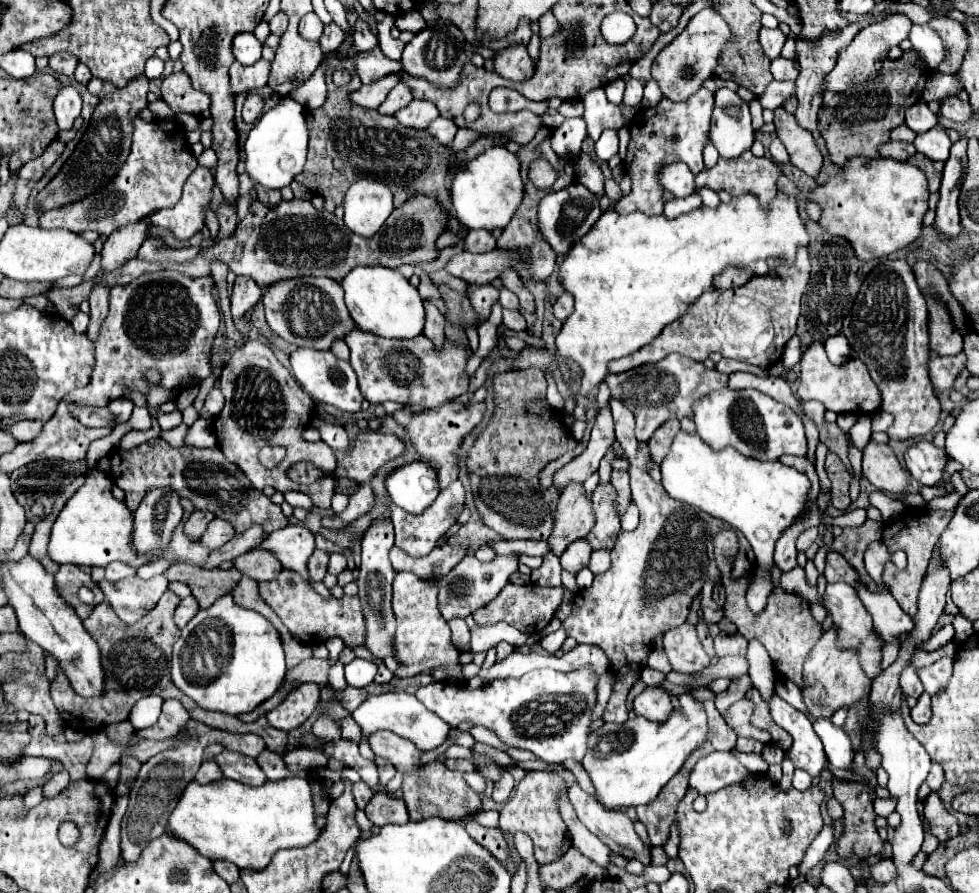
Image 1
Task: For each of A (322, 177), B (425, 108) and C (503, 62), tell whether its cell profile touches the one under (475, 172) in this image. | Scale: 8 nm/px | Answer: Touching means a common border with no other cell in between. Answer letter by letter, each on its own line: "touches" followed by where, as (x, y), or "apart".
A: touches (453, 208)
B: apart
C: apart

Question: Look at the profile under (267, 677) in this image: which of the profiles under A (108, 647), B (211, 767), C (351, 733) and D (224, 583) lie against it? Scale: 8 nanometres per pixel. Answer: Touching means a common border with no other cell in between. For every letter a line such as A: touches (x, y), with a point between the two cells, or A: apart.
A: touches (185, 693)
B: apart
C: apart
D: touches (215, 601)

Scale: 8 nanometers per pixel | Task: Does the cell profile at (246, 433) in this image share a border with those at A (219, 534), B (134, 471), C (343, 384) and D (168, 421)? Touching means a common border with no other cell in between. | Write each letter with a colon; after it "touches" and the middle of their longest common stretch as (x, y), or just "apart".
A: apart
B: touches (240, 469)
C: touches (301, 386)
D: apart

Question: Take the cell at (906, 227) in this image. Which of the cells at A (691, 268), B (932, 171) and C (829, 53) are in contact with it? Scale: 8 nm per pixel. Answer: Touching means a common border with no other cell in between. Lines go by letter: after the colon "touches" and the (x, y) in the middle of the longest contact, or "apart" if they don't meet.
A: touches (788, 194)
B: touches (923, 173)
C: touches (825, 182)

